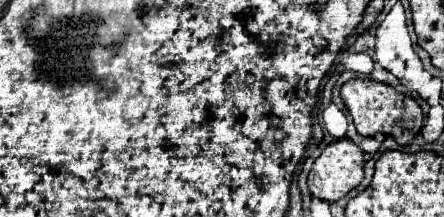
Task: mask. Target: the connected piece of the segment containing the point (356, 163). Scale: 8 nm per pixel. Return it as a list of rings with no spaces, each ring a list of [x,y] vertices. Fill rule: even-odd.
[[[347,137],[331,141],[315,159],[307,185],[313,197],[337,201],[355,189],[363,179],[363,151]]]

